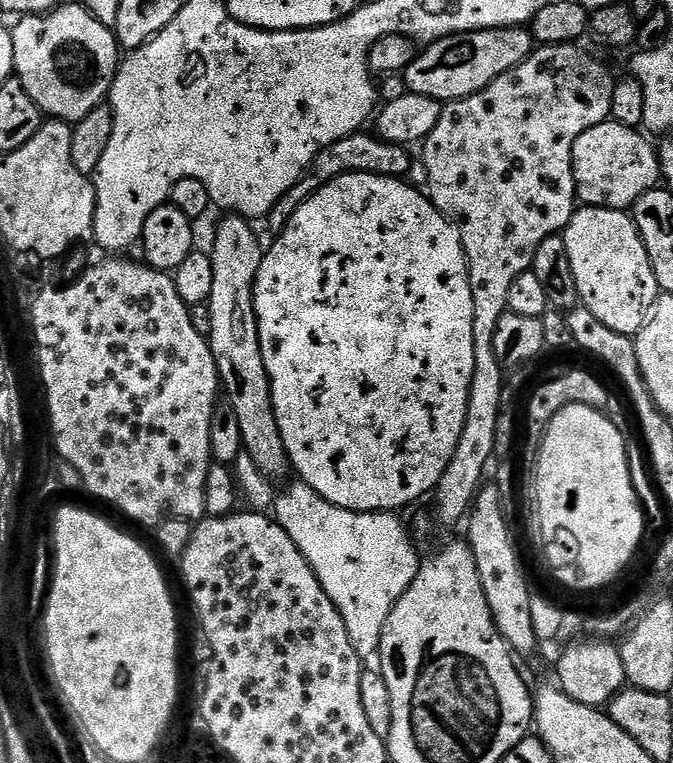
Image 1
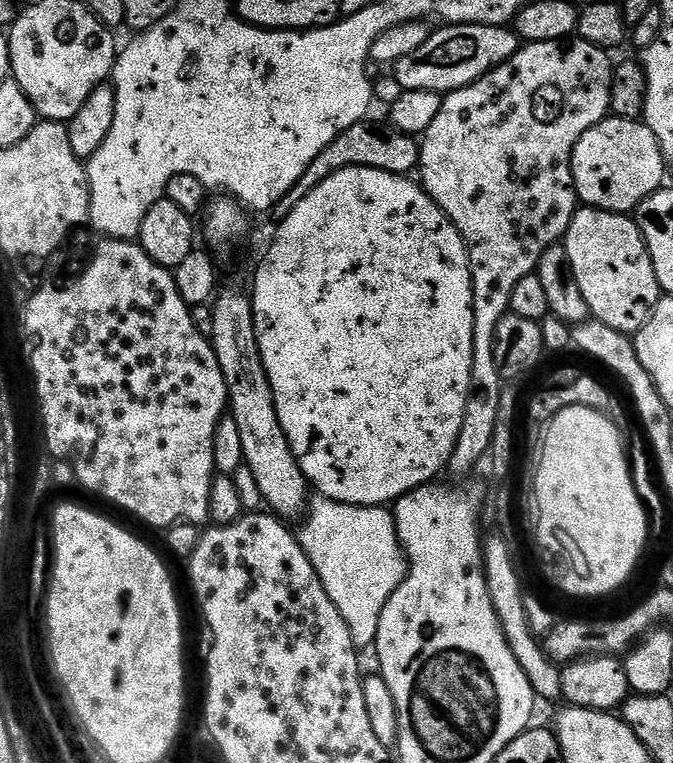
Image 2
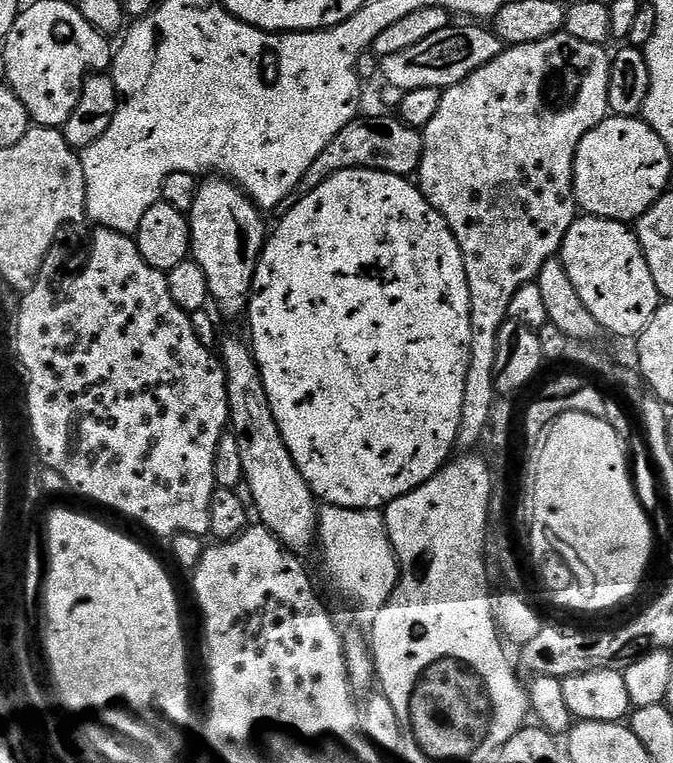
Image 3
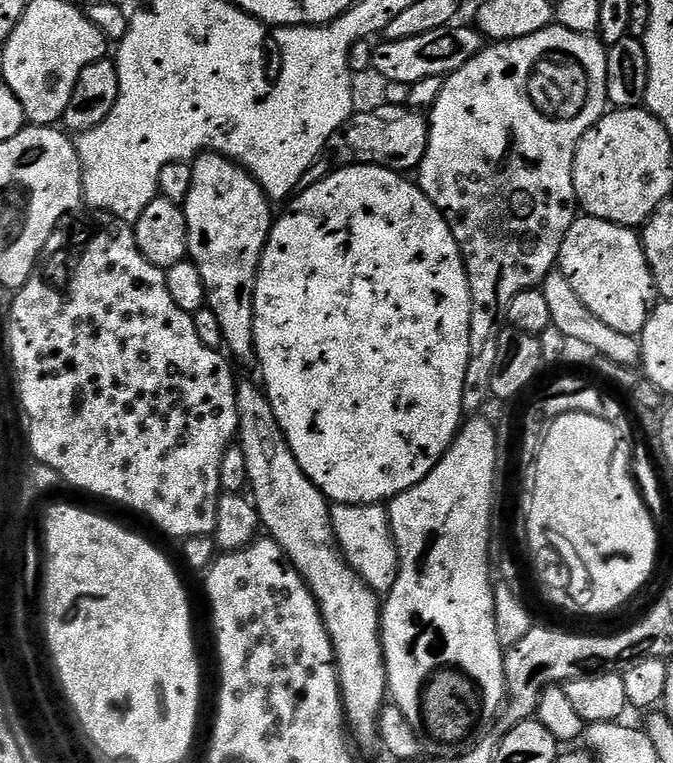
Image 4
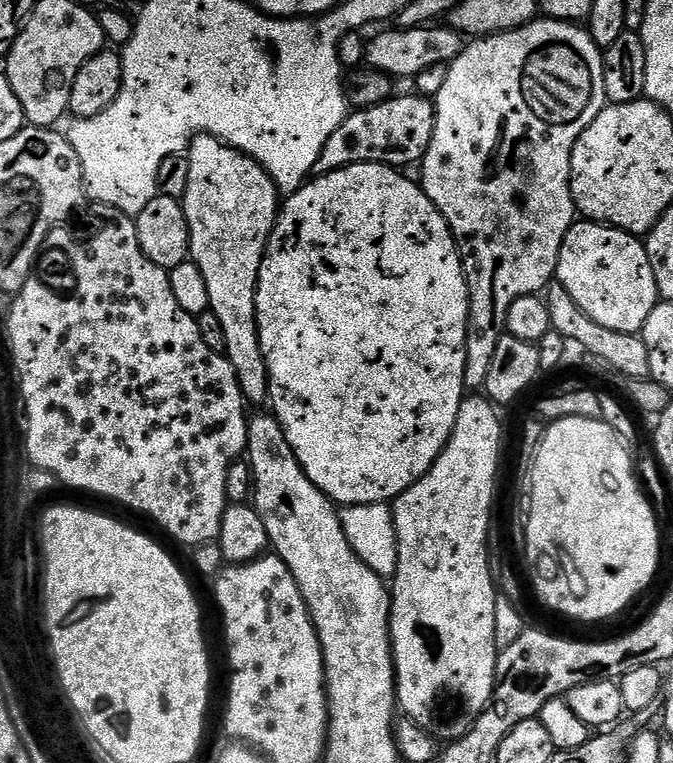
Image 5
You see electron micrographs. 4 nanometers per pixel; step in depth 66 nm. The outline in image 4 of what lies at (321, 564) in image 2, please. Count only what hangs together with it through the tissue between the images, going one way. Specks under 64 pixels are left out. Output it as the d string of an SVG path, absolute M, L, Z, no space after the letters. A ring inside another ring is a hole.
M332 504L332 533L336 535L336 547L341 556L377 594L387 594L394 586L396 576L400 572L400 559L396 543L392 537L392 527L388 521L388 509L384 504Z

